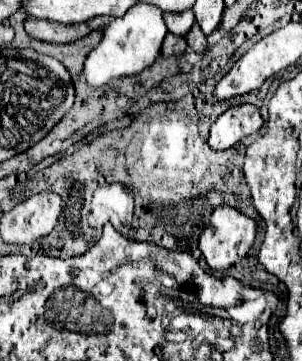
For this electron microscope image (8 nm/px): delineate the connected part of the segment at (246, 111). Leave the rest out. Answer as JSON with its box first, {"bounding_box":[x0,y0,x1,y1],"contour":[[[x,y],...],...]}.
{"bounding_box":[208,105,264,151],"contour":[[[236,105],[226,109],[210,129],[208,145],[216,151],[234,147],[242,137],[256,133],[264,119],[256,105]]]}

